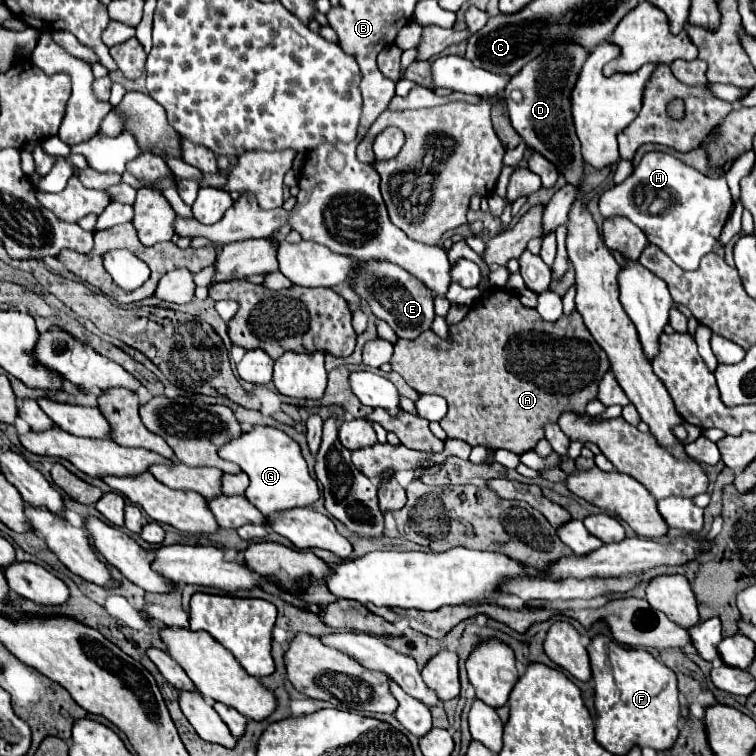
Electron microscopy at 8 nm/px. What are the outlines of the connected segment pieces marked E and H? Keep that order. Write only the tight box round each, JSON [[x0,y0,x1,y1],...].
[[349,260,435,338],[599,152,733,270]]

